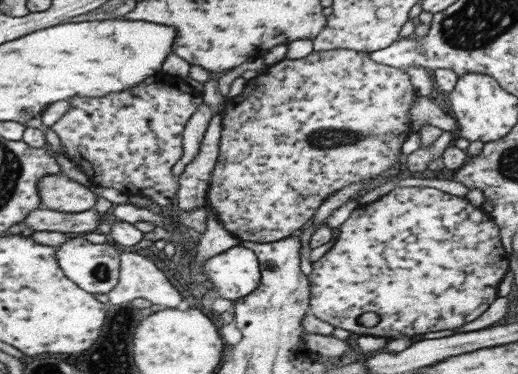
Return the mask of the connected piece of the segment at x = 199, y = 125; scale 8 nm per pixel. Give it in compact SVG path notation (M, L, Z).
M201 103L198 110L192 113L188 122L185 123L181 141L182 155L171 167L174 179L178 179L186 165L197 156L206 126L212 117L213 114L210 108L206 107L204 103Z

